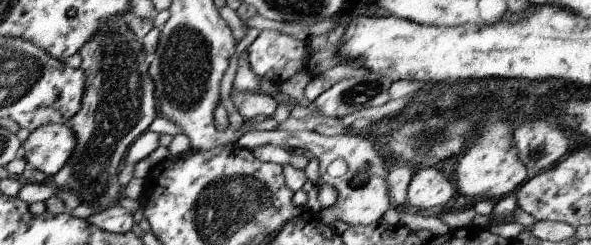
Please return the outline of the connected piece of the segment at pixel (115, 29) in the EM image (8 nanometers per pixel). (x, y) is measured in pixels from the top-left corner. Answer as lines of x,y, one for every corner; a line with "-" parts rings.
118,19
118,21
110,23
110,25
104,25
86,45
82,45
78,55
82,57
80,69
86,75
86,83
84,83
82,107
68,121
68,127
74,131
74,137
76,137
76,149
72,151
72,155
68,157
68,161
62,165
62,169
56,175
48,177
42,171
26,167
24,173
20,175
20,181
22,183
30,183
30,185
50,183
56,189
70,191
70,193
74,193
80,199
80,203
88,205
94,211
94,215
96,215
100,211
106,211
106,209
118,205
118,201
124,199
124,197
136,199
136,201
144,199
144,195
146,195
146,179
130,179
130,183
126,187
122,187
116,181
116,177
118,177
116,167
118,167
118,161
122,159
122,155
126,155
126,151
122,151
122,149
128,149
142,133
148,131
150,123
158,115
158,107
156,107
156,99
152,97
154,83
152,83
152,77
148,75
148,67
150,67
148,65
148,57
142,51
140,39
134,37
132,31
128,29
128,21

